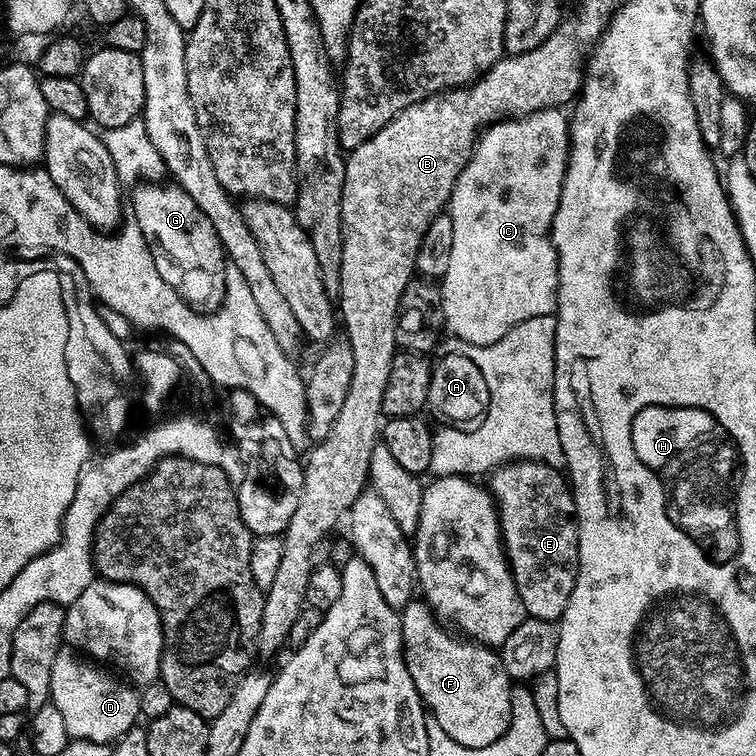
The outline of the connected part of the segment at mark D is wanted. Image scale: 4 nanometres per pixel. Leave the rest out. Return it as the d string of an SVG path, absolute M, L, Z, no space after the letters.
M61 654L56 657L50 677L51 703L59 708L68 727L69 737L104 744L119 741L137 727L139 720L136 719L140 716L140 696L136 692L139 691L127 679L113 674L107 667L89 662L79 655L76 656Z

